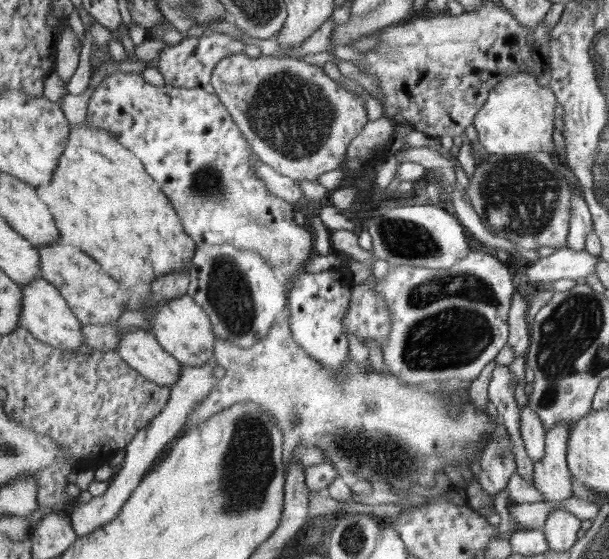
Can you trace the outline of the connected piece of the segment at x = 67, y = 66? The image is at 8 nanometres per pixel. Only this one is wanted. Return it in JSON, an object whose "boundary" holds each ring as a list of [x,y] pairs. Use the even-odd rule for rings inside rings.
{"boundary":[[[65,19],[65,25],[59,31],[59,35],[55,71],[67,85],[70,77],[79,66],[82,43],[81,39],[75,36],[71,27],[67,24],[67,19]]]}

